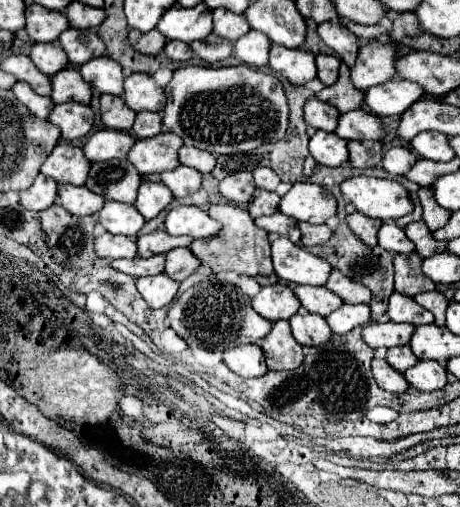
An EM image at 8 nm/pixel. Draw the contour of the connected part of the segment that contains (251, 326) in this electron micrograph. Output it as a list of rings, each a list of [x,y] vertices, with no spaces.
[[[203,279],[189,287],[181,297],[177,297],[169,307],[171,329],[187,341],[189,347],[201,347],[207,351],[225,351],[241,343],[261,345],[271,331],[271,321],[259,317],[253,311],[251,301],[237,285]]]

